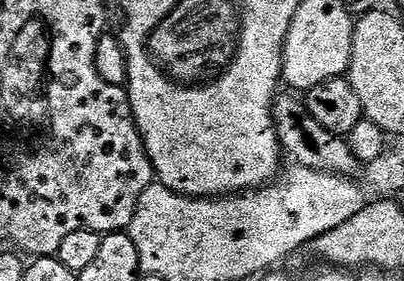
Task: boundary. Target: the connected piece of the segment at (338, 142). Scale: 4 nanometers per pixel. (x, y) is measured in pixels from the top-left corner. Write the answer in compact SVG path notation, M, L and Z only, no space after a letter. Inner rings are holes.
M278 92L273 95L273 123L282 151L288 157L290 154L296 165L346 176L352 175L353 169L358 169L359 163L351 152L348 141L342 135L327 132L327 128L323 128L323 124L311 116L304 101L296 93Z

